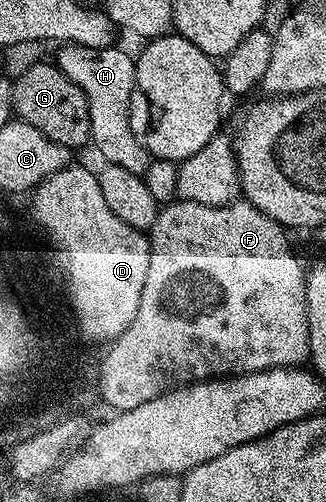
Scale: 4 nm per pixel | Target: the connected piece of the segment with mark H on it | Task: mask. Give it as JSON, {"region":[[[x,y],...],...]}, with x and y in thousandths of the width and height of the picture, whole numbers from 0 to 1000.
{"region":[[[202,86],[184,96],[190,102],[178,106],[175,118],[169,116],[169,129],[209,157],[230,161],[230,169],[242,169],[242,177],[255,177],[255,185],[267,193],[267,209],[279,225],[273,275],[282,291],[298,291],[301,305],[316,313],[313,319],[322,325],[368,329],[374,337],[390,337],[417,349],[442,351],[463,311],[426,269],[408,263],[408,245],[396,239],[396,211],[408,205],[408,189],[414,191],[420,171],[420,155],[414,153],[420,129],[411,112],[405,108],[396,112],[390,104],[368,102],[365,94],[350,90],[301,98],[248,94],[239,86]]]}

